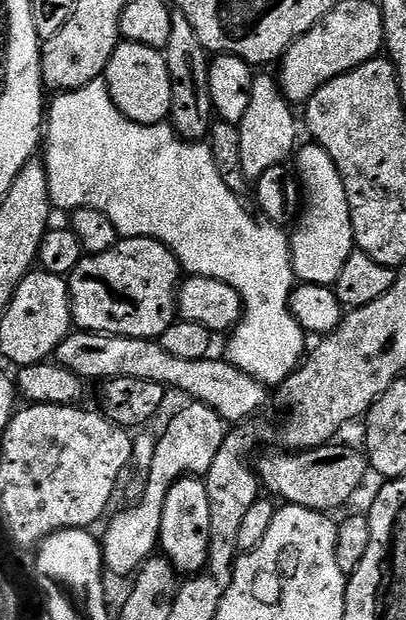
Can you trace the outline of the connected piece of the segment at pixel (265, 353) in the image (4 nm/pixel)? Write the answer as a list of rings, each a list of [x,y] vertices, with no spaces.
[[[106,78],[94,79],[89,81],[89,85],[85,85],[81,89],[56,94],[52,99],[55,100],[52,103],[50,100],[49,110],[45,115],[45,151],[47,147],[45,166],[49,177],[49,197],[51,198],[52,208],[59,210],[60,207],[64,213],[75,211],[78,207],[101,209],[101,213],[105,213],[105,217],[109,217],[113,221],[113,225],[117,225],[120,236],[129,239],[145,237],[161,241],[178,257],[180,268],[184,272],[213,277],[217,281],[225,281],[225,285],[233,285],[233,289],[237,289],[237,293],[243,299],[243,318],[240,319],[235,330],[230,332],[228,339],[231,340],[228,341],[227,352],[225,352],[227,362],[233,364],[237,369],[249,373],[255,380],[264,385],[284,383],[304,358],[305,348],[308,346],[307,340],[309,340],[301,324],[294,319],[290,309],[291,292],[295,290],[297,280],[295,278],[295,270],[291,264],[291,240],[288,232],[282,226],[260,221],[258,218],[255,220],[243,208],[244,200],[240,196],[233,194],[229,189],[229,185],[225,185],[225,181],[221,181],[221,173],[217,173],[217,165],[213,161],[213,153],[206,142],[185,141],[177,134],[175,128],[166,122],[141,125],[126,119],[121,113],[121,109],[117,109],[117,105],[111,100]]]

